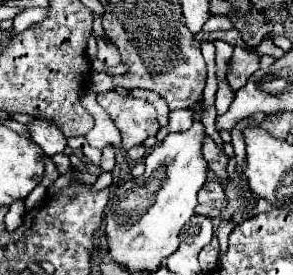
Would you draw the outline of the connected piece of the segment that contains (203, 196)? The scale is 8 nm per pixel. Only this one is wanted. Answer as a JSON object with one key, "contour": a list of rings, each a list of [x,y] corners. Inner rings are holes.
{"contour":[[[207,180],[205,186],[199,190],[199,204],[195,208],[195,214],[203,214],[207,218],[215,218],[221,214],[221,210],[227,206],[225,188],[219,180]]]}

